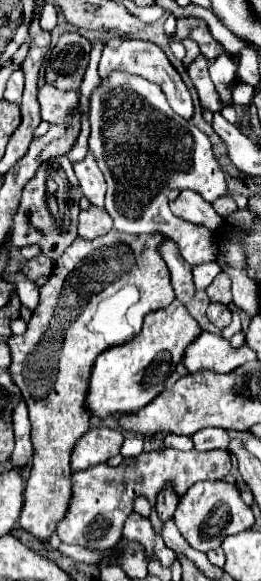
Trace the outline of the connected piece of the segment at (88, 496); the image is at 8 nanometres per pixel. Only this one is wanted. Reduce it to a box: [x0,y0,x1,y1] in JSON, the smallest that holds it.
[57,448,231,548]

